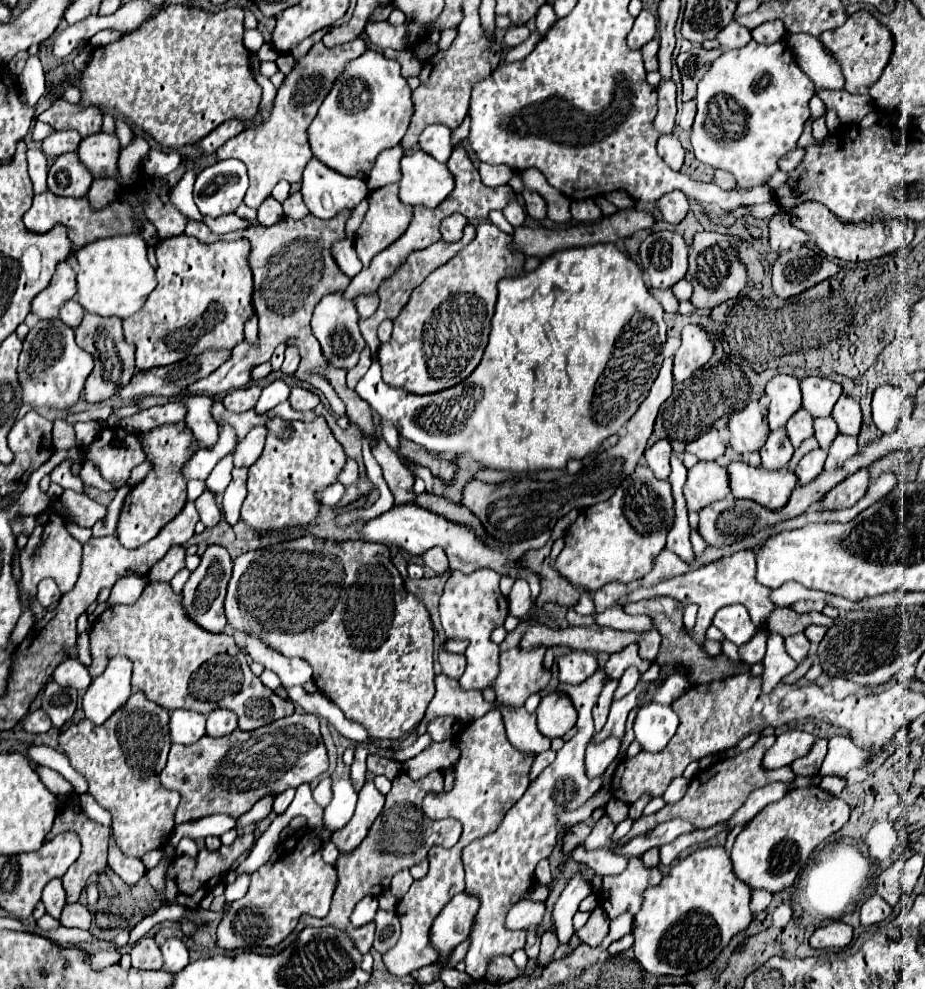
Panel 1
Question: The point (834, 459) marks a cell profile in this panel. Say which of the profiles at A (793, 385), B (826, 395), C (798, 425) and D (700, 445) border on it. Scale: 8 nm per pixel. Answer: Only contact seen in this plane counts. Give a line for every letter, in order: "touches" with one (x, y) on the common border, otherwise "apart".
A: apart
B: apart
C: apart
D: apart

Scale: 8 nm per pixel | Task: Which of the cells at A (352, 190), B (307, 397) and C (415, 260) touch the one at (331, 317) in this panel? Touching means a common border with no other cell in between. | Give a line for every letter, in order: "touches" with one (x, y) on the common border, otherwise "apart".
A: apart
B: apart
C: touches (361, 332)

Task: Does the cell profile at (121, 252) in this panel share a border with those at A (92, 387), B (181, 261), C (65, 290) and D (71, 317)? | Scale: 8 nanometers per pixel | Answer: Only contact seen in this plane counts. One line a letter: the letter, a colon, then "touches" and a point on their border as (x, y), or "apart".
A: touches (104, 316)
B: touches (145, 298)
C: touches (76, 285)
D: touches (79, 304)

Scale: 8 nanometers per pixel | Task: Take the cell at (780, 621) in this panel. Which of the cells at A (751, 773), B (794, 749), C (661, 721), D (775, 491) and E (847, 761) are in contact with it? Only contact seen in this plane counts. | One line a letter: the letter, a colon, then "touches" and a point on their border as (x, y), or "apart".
A: apart
B: apart
C: apart
D: apart
E: apart

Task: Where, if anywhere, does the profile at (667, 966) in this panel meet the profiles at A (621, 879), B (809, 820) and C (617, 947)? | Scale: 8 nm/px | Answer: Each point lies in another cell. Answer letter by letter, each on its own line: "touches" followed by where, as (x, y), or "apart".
A: touches (645, 889)
B: touches (735, 873)
C: touches (633, 940)

